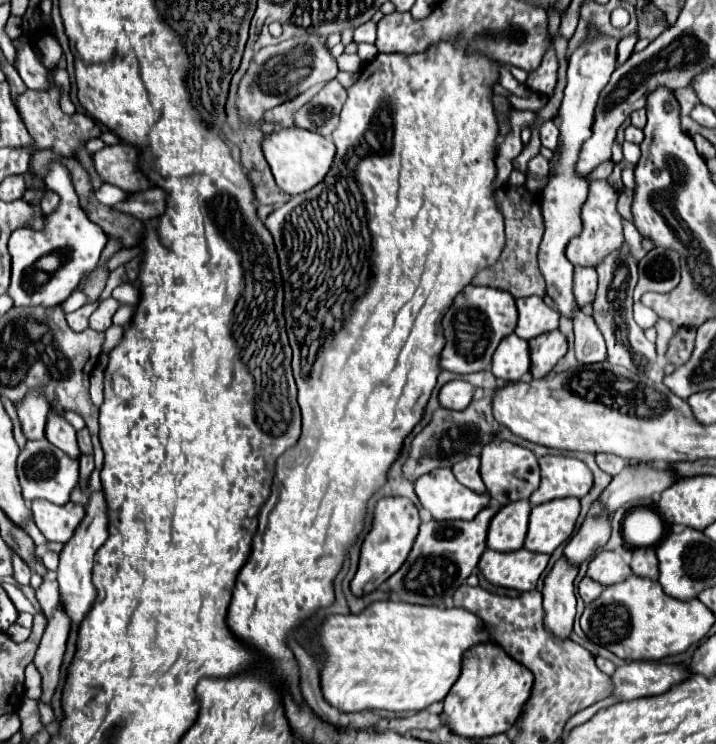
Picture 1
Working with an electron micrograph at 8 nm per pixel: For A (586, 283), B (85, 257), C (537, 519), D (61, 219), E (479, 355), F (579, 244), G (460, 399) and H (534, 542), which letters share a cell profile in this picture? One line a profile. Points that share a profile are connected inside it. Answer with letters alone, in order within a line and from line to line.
A
B D
C H
E
F
G

